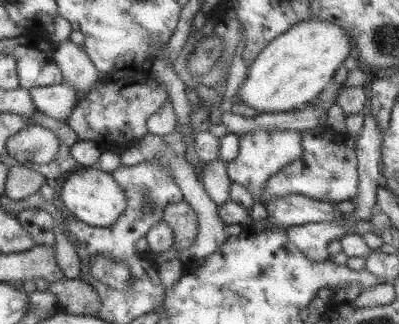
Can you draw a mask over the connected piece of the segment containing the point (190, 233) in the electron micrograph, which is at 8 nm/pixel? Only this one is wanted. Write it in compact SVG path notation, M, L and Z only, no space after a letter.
M185 199L168 204L165 207L163 220L169 223L169 227L173 231L175 239L173 247L177 251L189 248L191 243L197 239L198 216Z

